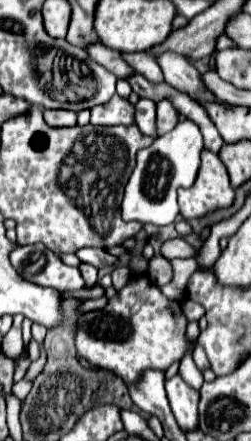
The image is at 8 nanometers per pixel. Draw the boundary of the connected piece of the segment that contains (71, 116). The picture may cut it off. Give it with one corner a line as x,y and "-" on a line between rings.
48,109
48,111
44,111
44,119
52,127
72,127
72,125
76,125
76,113
66,111
66,109

